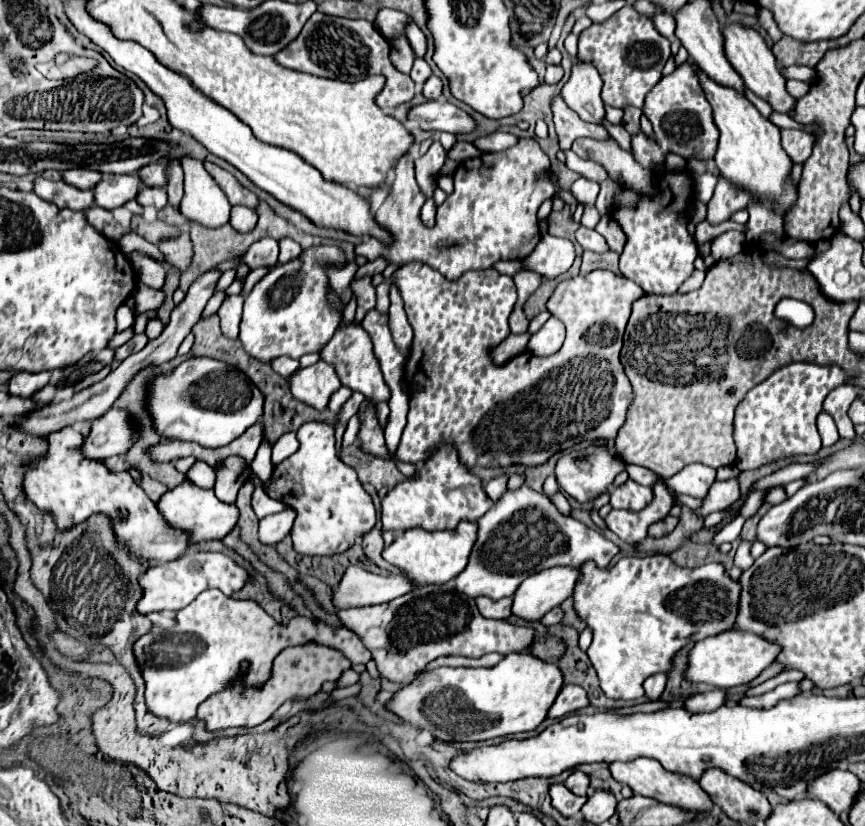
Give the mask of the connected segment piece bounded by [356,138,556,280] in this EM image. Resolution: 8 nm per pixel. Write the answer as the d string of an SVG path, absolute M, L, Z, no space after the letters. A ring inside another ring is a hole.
M520 138L512 148L460 162L454 172L454 194L438 206L436 226L424 228L418 220L418 212L426 196L420 192L414 178L414 152L406 152L406 156L396 162L390 194L374 216L392 236L392 244L380 244L380 240L366 238L356 246L356 254L368 260L386 256L390 264L396 262L400 266L420 260L436 268L448 280L460 278L466 270L492 268L498 260L522 260L524 250L534 250L540 240L536 212L544 200L554 196L554 190L550 158L534 138Z

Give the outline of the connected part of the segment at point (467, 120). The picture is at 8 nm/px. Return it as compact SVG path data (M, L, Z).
M432 100L412 106L408 110L408 118L416 120L422 130L432 130L432 132L444 130L460 134L460 132L472 132L476 128L474 120L464 110L446 100Z

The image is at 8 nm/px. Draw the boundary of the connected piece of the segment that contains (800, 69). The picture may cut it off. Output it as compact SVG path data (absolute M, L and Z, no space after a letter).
M788 66L782 70L782 76L786 80L802 80L802 82L814 82L816 80L816 70L808 68L808 66Z

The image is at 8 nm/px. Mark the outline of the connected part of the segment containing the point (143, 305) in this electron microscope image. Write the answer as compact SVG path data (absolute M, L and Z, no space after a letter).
M138 282L134 290L134 302L136 305L136 316L148 312L148 310L158 310L160 304L164 304L164 294L160 290L152 290L148 286L142 286Z

